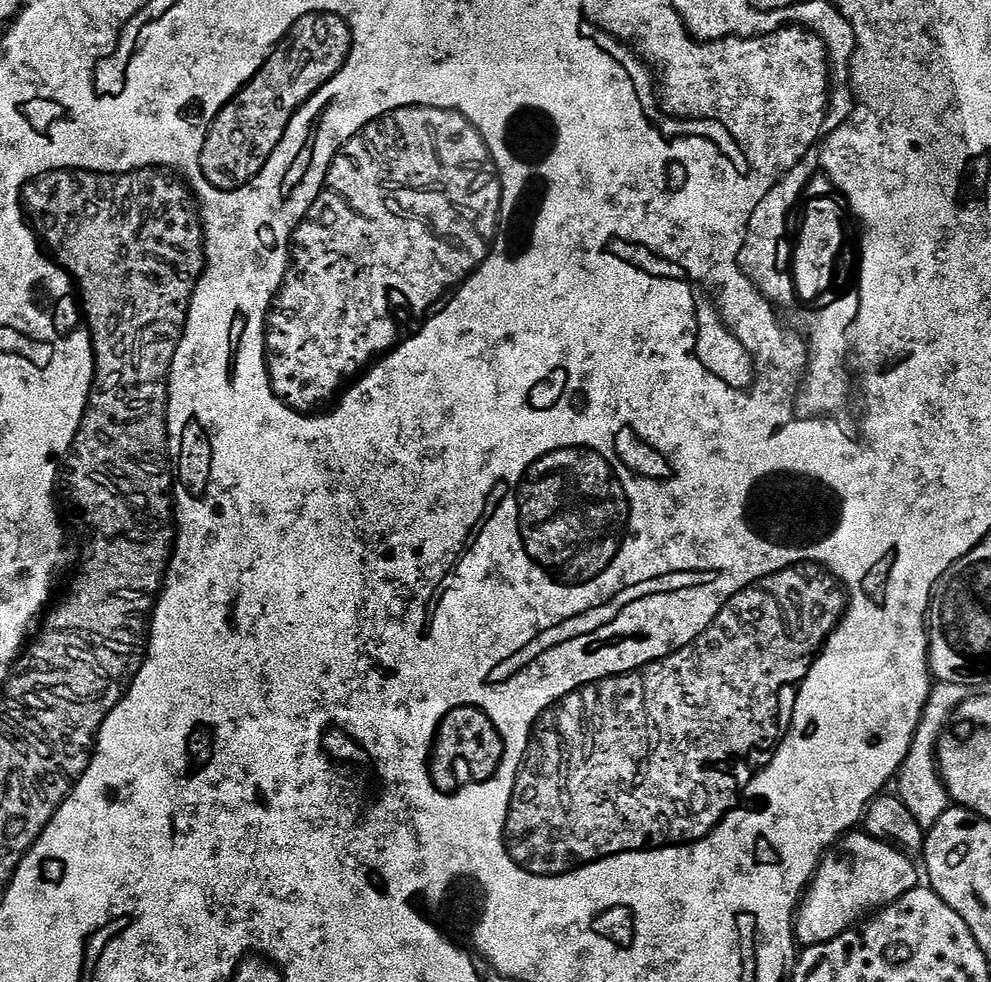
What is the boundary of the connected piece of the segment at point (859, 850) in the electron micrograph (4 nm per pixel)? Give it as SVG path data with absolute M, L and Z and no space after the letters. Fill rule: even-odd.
M853 830L847 836L841 836L824 853L798 905L798 911L794 917L794 935L797 945L809 948L830 942L849 928L857 927L873 910L886 908L910 890L914 890L921 883L922 872L917 865L916 869L912 864L915 863L899 848L886 840L875 840L863 830Z

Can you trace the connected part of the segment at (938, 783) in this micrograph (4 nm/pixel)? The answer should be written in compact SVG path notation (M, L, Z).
M937 683L932 689L930 698L924 707L922 718L918 722L918 730L914 734L914 742L902 762L898 775L894 780L894 788L898 793L900 801L918 818L918 826L930 829L942 814L950 806L950 797L948 794L948 785L944 783L944 778L940 770L940 761L938 759L938 745L941 736L946 729L953 723L952 715L961 711L965 700L969 699L969 689L963 684L941 684Z

